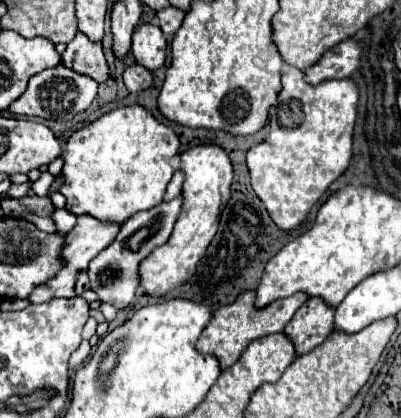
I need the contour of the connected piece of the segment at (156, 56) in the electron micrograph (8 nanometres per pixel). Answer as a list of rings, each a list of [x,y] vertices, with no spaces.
[[[151,23],[139,25],[133,33],[131,53],[135,55],[135,61],[149,71],[157,71],[159,67],[163,67],[167,57],[167,43],[161,29]]]

